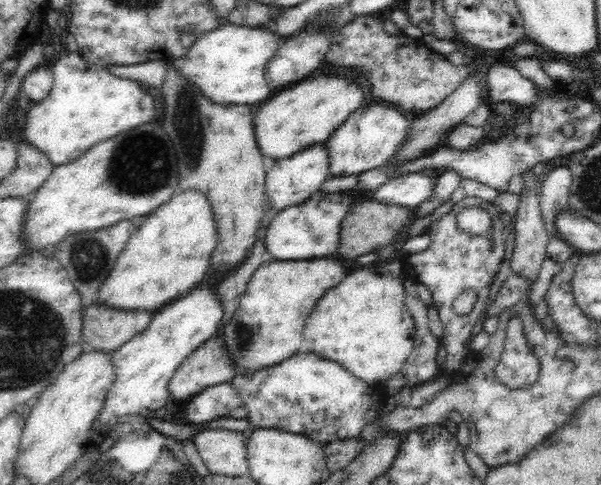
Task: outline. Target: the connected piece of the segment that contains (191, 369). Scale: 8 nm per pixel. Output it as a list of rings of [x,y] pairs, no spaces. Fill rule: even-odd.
[[[216,334],[186,357],[168,381],[167,389],[173,399],[190,399],[208,385],[230,383],[236,374],[223,338]]]

